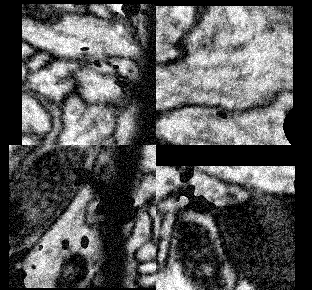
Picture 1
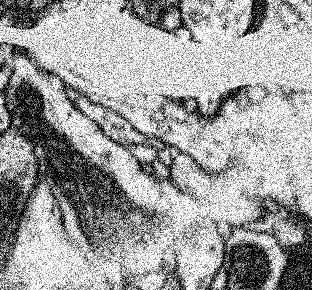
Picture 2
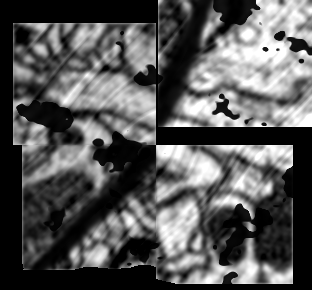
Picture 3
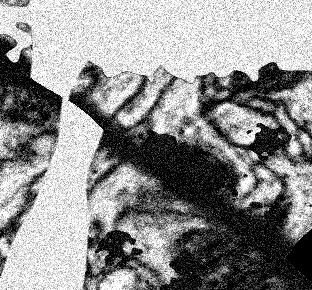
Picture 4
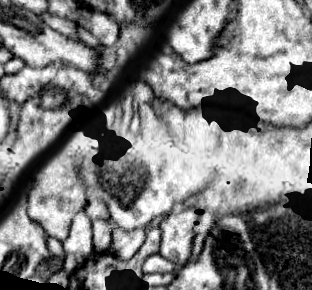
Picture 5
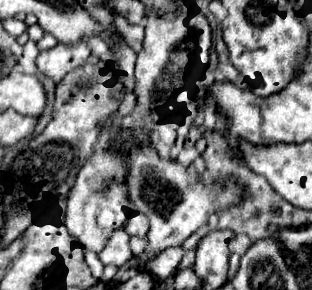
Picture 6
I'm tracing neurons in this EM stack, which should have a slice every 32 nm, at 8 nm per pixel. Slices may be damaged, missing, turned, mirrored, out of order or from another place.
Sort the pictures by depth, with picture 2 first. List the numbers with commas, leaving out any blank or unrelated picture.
2, 3, 4, 1, 5, 6

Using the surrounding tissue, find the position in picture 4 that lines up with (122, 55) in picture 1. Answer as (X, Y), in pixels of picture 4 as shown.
(28, 185)

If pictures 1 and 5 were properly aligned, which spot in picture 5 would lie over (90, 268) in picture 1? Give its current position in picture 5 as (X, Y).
(30, 258)

